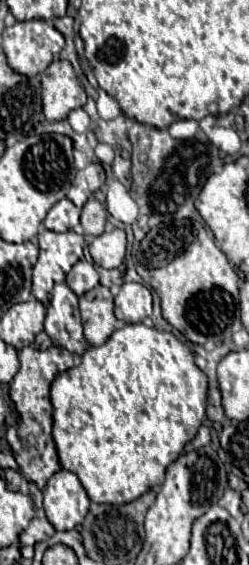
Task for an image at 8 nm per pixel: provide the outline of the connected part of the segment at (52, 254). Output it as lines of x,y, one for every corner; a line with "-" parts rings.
82,222
74,230
68,230
66,232
50,232
50,230
44,230
40,234
40,256
38,256
38,262
34,266
34,278
32,278
32,294
44,304
48,306
50,302
50,292
52,292
52,286
54,286
54,278
58,274
58,282
66,283
66,274
70,272
70,268
80,262
80,260
86,260
85,250
88,250
90,255
90,244
94,242
96,236
92,234
86,234
84,228
82,228

